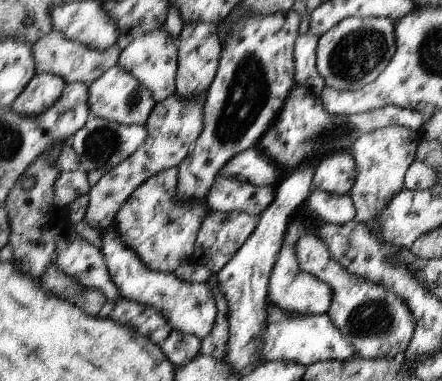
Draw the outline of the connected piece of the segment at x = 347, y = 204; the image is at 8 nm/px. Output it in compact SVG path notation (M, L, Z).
M313 189L305 202L307 210L327 224L343 226L354 220L356 210L350 195L339 196Z

